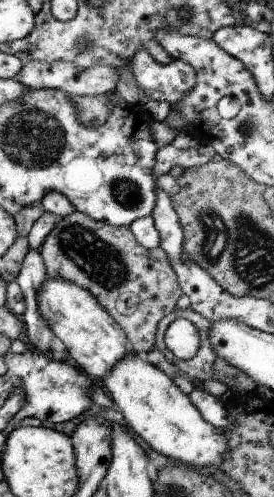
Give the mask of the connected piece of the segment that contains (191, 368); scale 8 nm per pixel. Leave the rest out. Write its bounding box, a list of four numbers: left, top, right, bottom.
[155,309,217,381]

